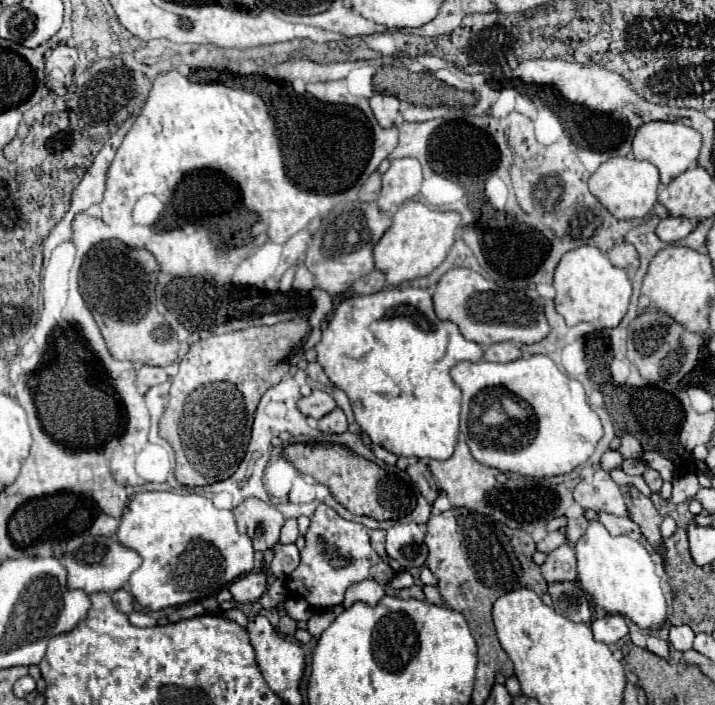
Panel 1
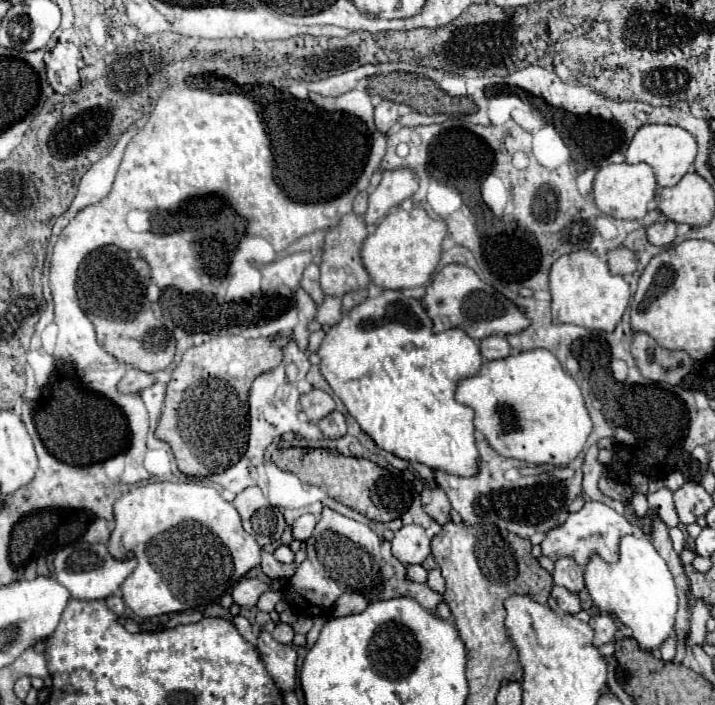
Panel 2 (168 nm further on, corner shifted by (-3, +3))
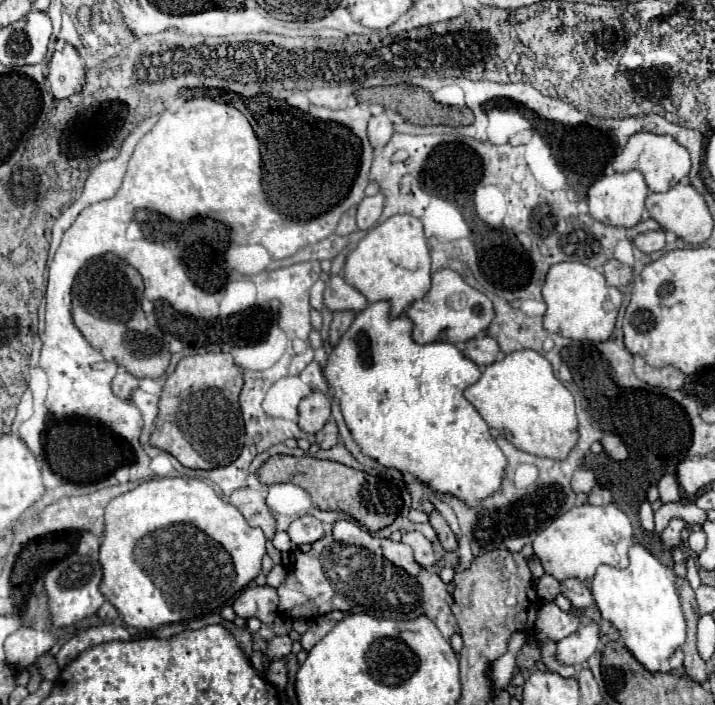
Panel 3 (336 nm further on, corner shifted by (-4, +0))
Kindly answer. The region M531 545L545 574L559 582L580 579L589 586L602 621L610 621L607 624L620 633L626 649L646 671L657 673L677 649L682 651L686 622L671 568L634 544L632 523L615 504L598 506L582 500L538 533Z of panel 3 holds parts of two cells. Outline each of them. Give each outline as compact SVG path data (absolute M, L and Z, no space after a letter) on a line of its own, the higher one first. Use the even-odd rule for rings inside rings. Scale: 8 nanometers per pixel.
M582 500L538 533L531 545L545 574L552 575L559 582L575 578L589 585L601 566L625 569L629 564L627 553L634 545L634 535L630 519L615 504L598 506Z
M632 545L628 553L629 564L625 569L604 565L594 574L589 588L594 596L595 606L601 613L602 621L610 621L608 625L614 627L628 651L639 661L649 673L660 671L660 665L668 661L686 639L686 622L679 599L678 585L673 578L671 568L660 563L650 551L642 545Z

